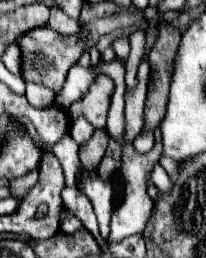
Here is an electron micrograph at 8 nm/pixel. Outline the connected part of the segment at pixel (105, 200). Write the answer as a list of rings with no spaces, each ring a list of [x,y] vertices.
[[[95,171],[83,172],[77,187],[91,201],[97,217],[100,235],[107,241],[113,212],[111,182],[103,181]]]

